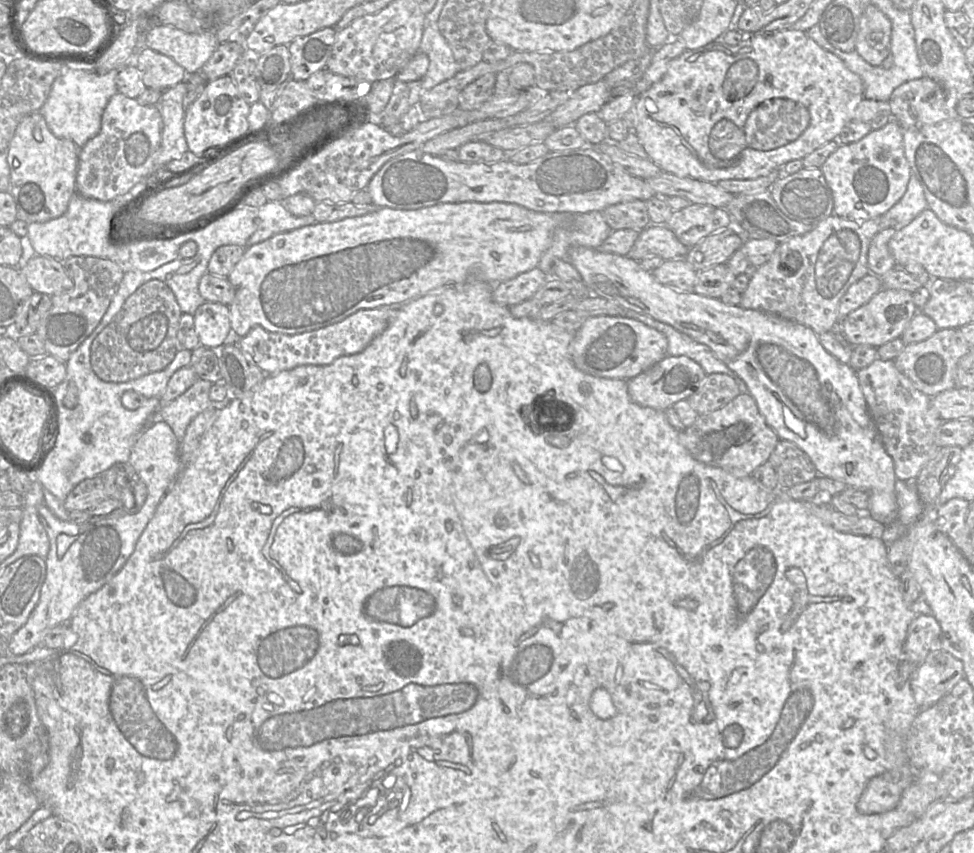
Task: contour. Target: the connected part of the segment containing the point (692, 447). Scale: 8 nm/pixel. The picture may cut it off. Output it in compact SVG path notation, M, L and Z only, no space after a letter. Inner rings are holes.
M746 392L713 412L699 415L692 425L679 432L679 441L697 461L736 477L746 477L768 461L779 437L767 425L754 398Z

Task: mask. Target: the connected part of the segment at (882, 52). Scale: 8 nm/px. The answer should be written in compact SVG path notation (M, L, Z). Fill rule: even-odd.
M869 5L860 22L856 51L870 65L881 66L891 53L892 24L874 5Z

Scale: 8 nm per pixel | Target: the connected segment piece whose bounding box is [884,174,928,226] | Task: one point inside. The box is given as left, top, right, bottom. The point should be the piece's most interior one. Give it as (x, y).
(913, 202)

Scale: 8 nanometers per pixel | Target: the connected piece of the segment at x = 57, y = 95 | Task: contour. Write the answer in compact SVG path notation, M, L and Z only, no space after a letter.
M77 69L63 70L54 80L49 96L39 112L50 131L58 138L69 139L81 149L101 128L102 115L110 98L118 93L116 77L119 69L104 74Z

